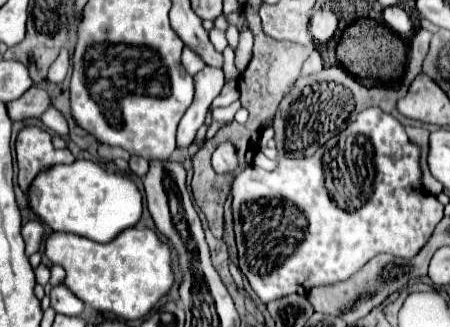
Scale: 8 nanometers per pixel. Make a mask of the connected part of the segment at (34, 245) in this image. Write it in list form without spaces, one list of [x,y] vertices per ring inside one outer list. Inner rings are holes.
[[[32,220],[22,228],[22,236],[26,242],[26,256],[32,256],[34,252],[38,252],[38,248],[42,246],[44,240],[44,228],[40,222]]]

